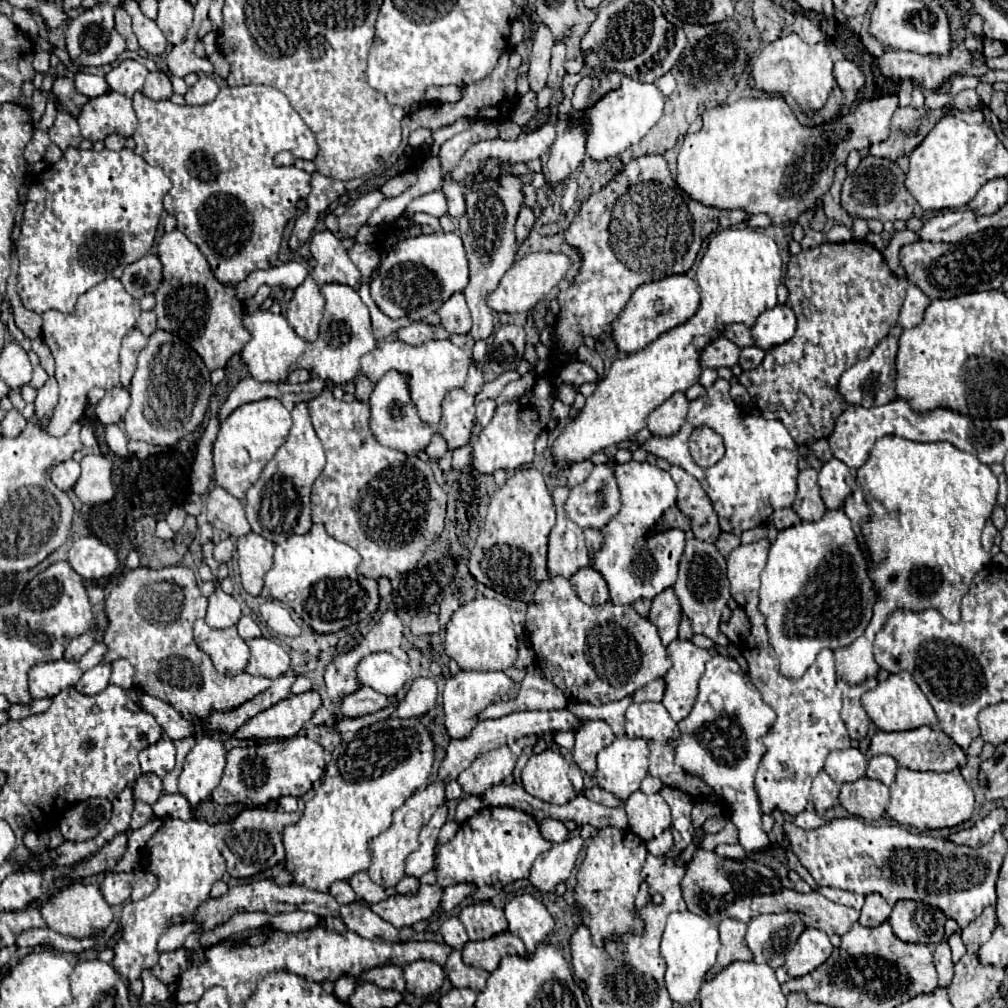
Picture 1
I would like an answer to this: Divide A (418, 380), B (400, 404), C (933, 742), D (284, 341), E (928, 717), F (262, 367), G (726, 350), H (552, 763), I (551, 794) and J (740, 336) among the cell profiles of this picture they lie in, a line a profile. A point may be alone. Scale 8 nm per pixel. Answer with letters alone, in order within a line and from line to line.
A
B
C
D F
E
G
H I
J

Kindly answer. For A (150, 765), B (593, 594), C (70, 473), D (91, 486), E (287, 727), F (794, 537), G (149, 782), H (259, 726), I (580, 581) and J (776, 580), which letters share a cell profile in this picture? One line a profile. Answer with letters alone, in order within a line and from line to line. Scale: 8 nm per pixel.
A
B I
C
D
E H
F J
G

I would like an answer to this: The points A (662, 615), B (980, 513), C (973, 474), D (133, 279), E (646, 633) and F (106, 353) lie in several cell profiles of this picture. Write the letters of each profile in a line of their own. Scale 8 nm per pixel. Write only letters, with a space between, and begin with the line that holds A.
A
B C
D
E
F

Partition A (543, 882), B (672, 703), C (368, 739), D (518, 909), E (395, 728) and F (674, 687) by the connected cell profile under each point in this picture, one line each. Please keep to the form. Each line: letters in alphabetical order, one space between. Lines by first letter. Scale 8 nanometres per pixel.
A
B F
C E
D

